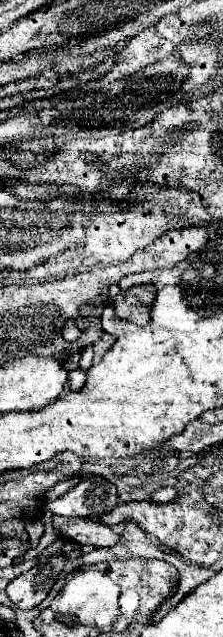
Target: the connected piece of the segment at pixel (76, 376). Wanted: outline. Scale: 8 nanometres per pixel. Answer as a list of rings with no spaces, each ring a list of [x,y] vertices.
[[[75,368],[75,370],[69,372],[69,384],[75,384],[75,392],[79,392],[85,386],[85,380],[87,380],[85,374],[87,372],[81,370],[81,368]]]

